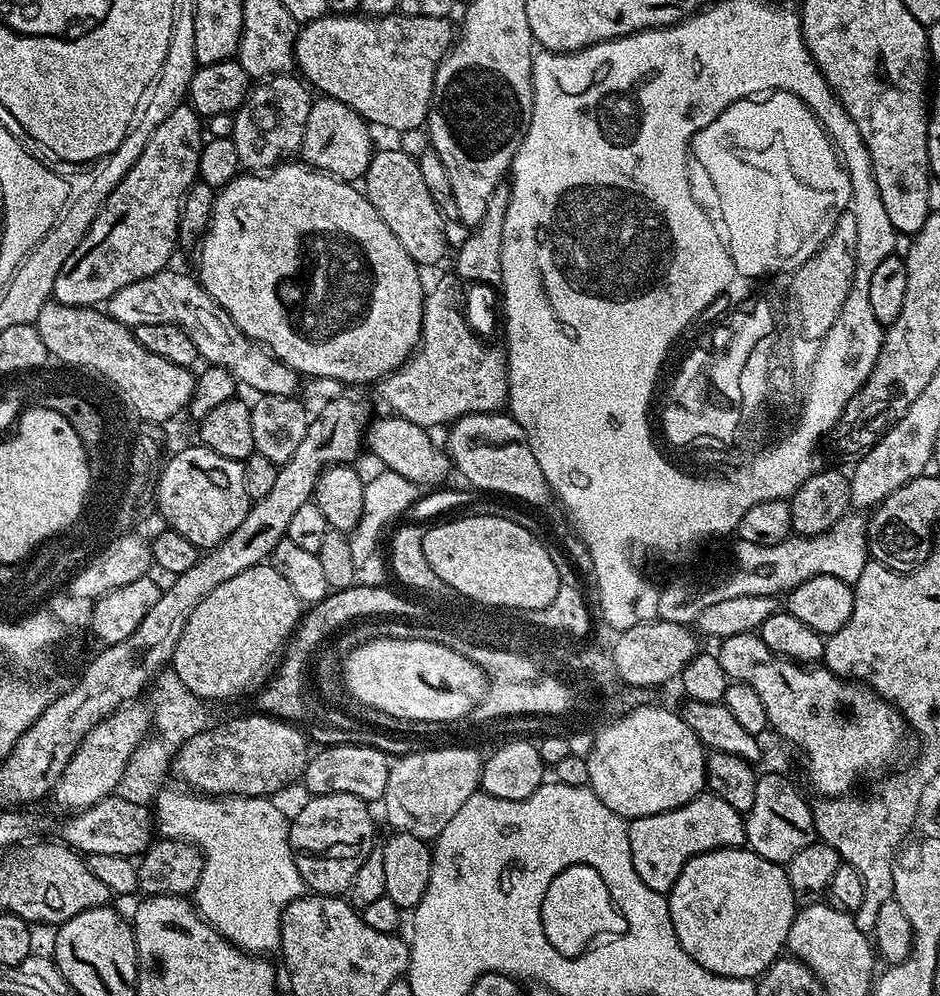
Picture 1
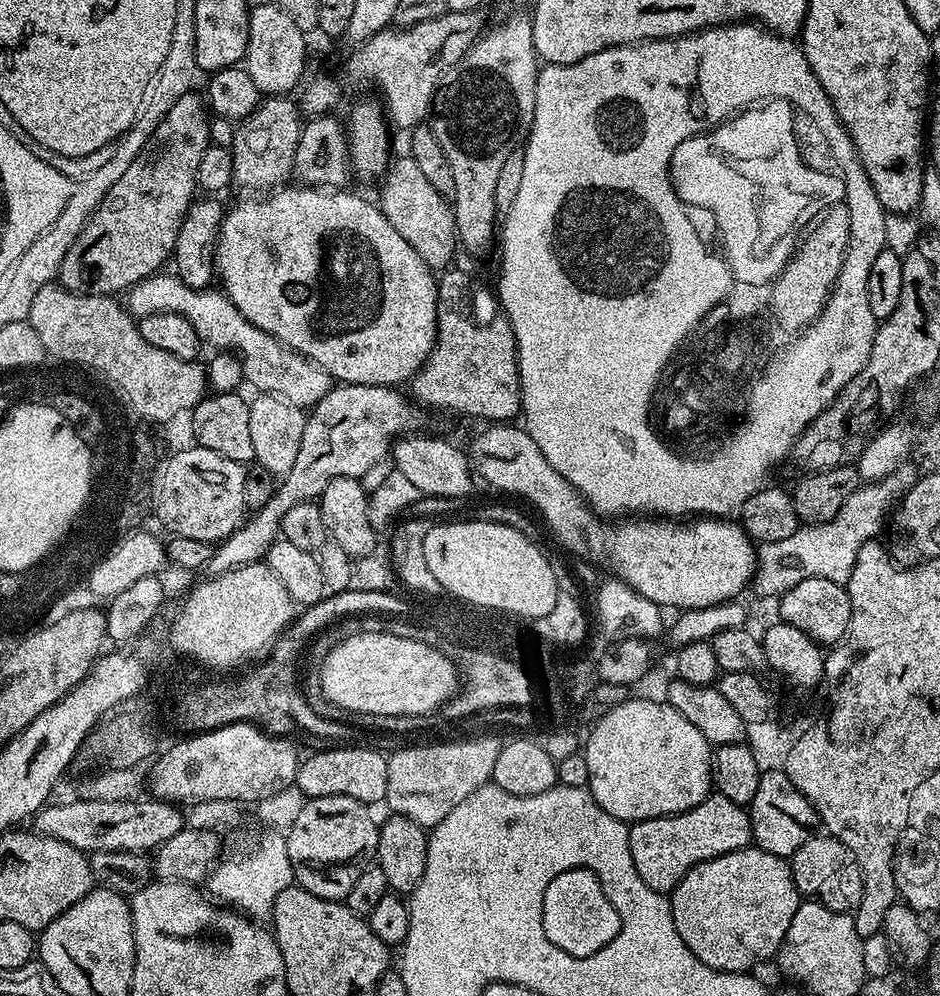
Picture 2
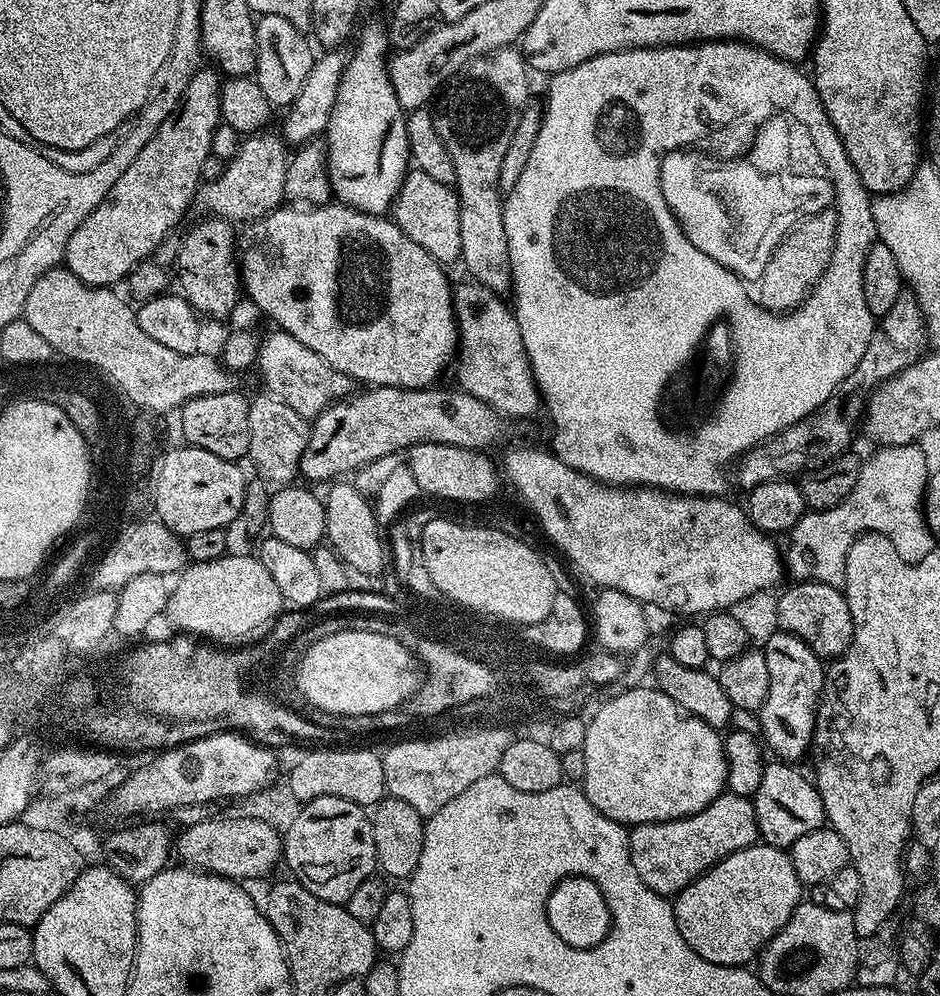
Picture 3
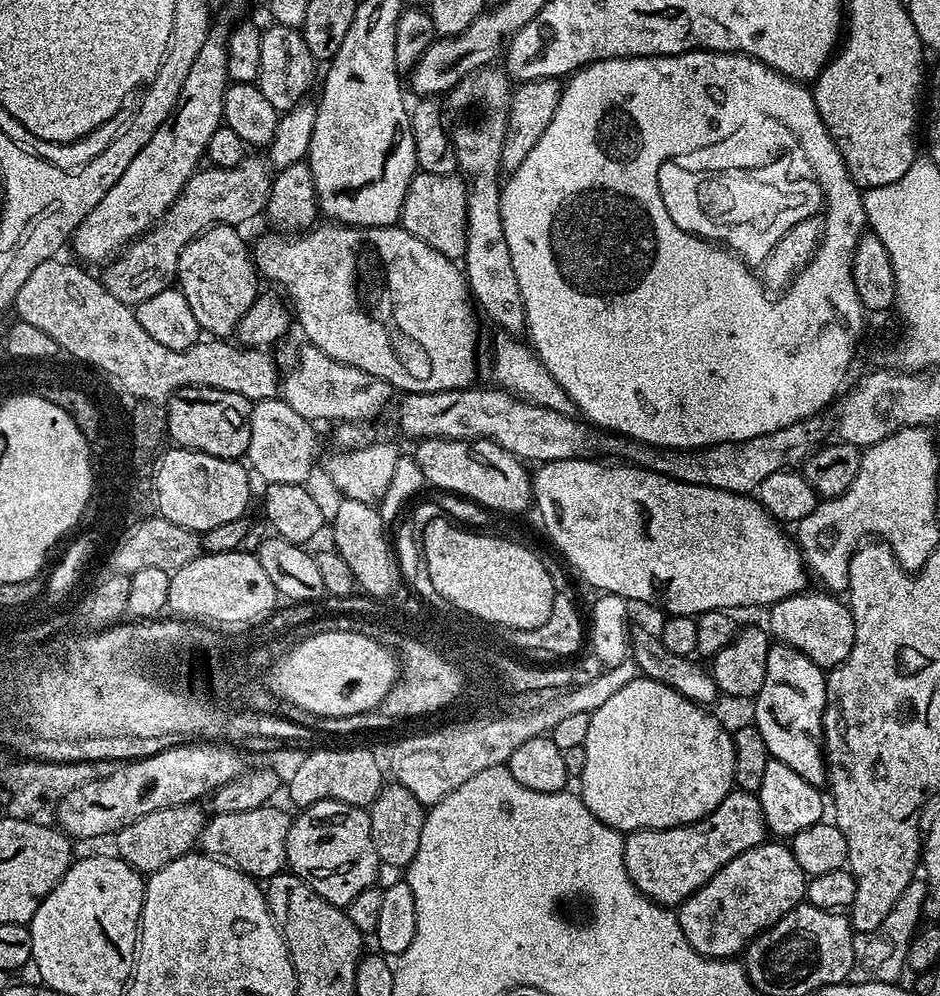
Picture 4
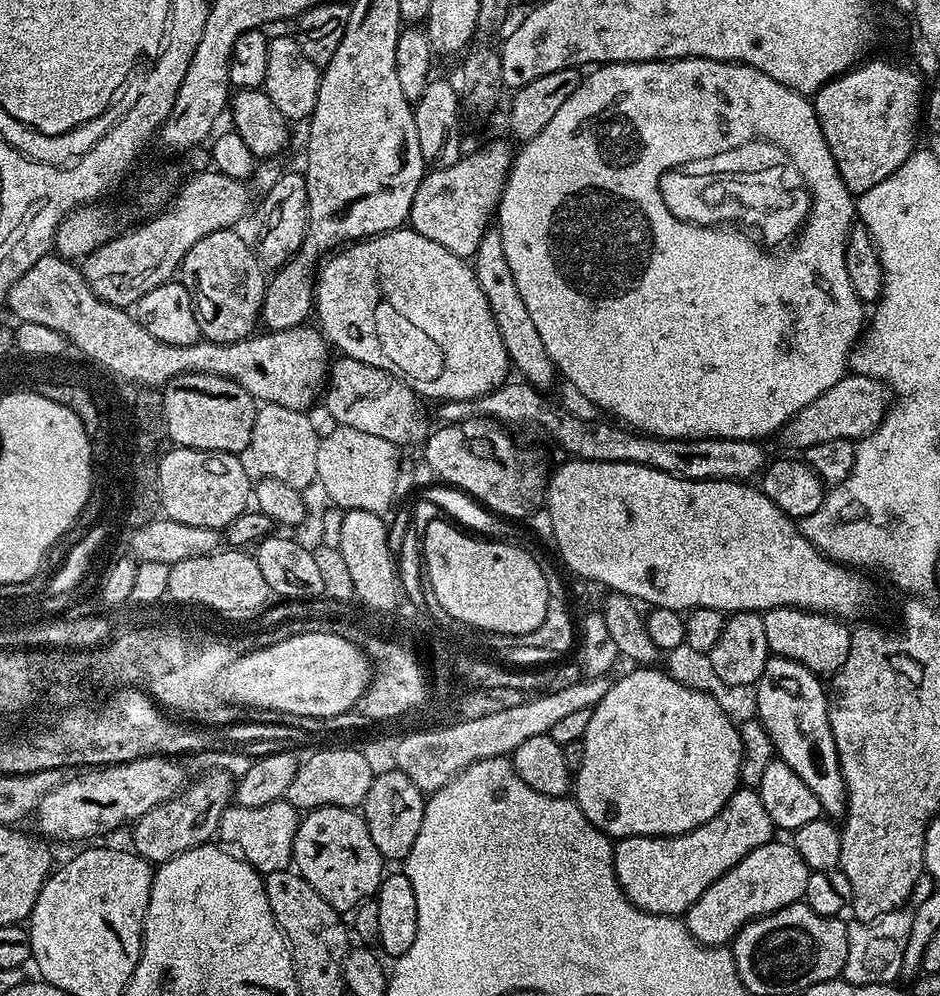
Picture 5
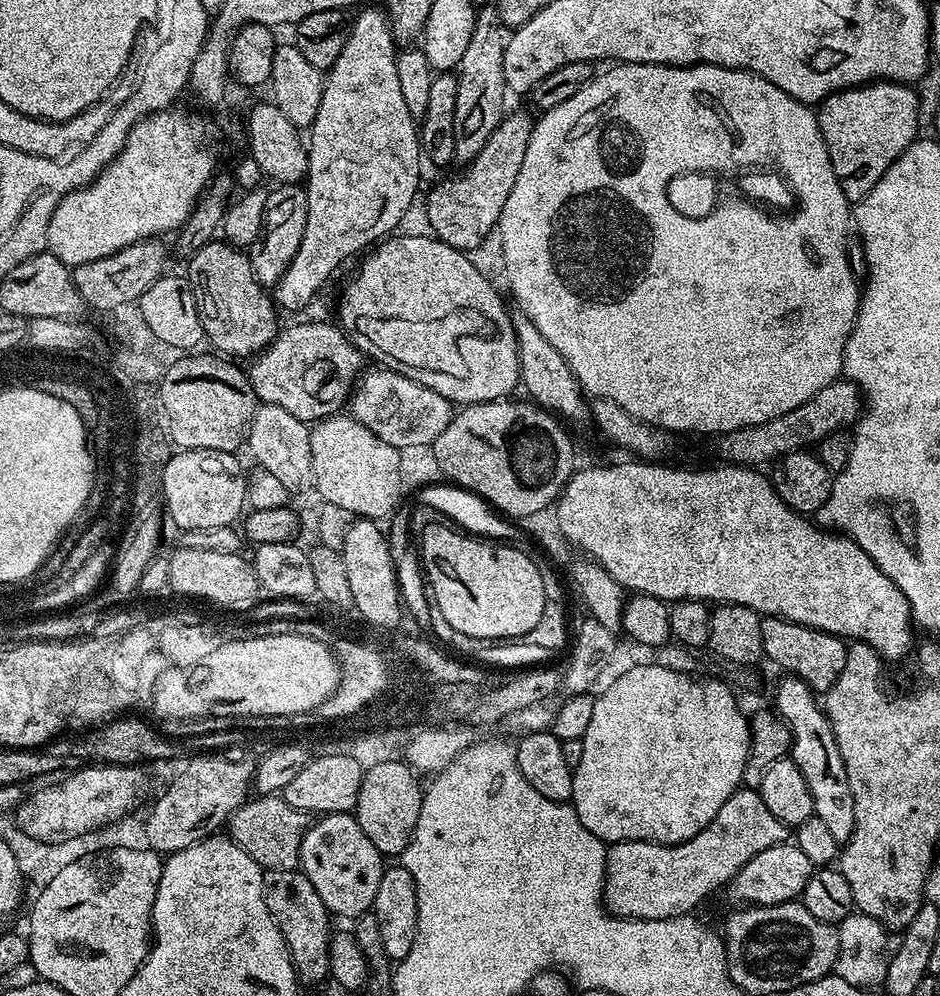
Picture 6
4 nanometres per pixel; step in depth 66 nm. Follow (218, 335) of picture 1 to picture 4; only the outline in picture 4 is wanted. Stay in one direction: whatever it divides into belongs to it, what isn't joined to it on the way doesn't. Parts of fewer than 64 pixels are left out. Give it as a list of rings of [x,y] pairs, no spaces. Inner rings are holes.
[[[307,342],[301,343],[300,349],[287,344],[285,343],[279,349],[281,352],[277,351],[274,356],[281,374],[279,391],[290,410],[302,414],[302,418],[313,422],[368,420],[371,416],[378,415],[391,402],[394,389],[382,378],[338,362]]]

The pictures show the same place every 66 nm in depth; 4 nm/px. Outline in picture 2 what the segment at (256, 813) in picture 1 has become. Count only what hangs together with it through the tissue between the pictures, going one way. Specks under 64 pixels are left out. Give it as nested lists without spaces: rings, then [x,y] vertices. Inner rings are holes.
[[[264,830],[261,836],[246,836],[236,841],[232,846],[232,853],[226,856],[206,877],[207,895],[221,905],[239,910],[245,917],[271,917],[278,894],[294,884],[285,837],[279,831]]]

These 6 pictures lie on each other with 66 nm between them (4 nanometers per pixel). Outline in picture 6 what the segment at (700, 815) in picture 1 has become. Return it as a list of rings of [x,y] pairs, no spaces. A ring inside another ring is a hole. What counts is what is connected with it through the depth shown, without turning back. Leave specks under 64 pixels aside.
[[[741,787],[739,792],[735,792],[726,802],[726,806],[722,806],[722,810],[718,810],[718,814],[714,818],[714,822],[710,822],[710,826],[702,829],[694,838],[690,838],[681,844],[651,844],[650,842],[642,842],[641,840],[623,840],[608,848],[608,861],[606,862],[606,878],[604,879],[604,907],[614,916],[623,916],[625,920],[673,920],[675,916],[687,916],[695,913],[696,907],[707,898],[711,892],[723,889],[732,883],[732,879],[738,874],[738,870],[742,866],[746,866],[746,862],[750,862],[750,858],[754,858],[758,854],[762,854],[762,850],[770,850],[770,846],[775,844],[783,844],[789,839],[789,825],[783,824],[778,818],[774,818],[774,814],[770,814],[766,802],[762,802],[759,791],[754,788]]]

